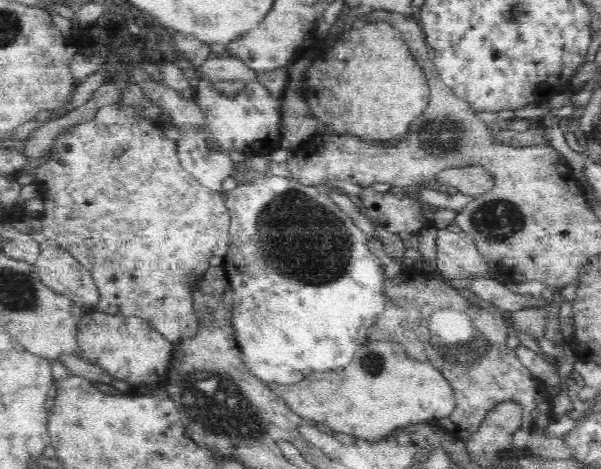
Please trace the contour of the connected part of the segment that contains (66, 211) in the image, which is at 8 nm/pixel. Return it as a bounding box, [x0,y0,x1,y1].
[35,103,231,343]

